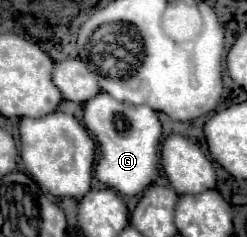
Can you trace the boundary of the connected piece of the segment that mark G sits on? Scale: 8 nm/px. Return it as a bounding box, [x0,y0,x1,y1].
[84,92,162,196]

